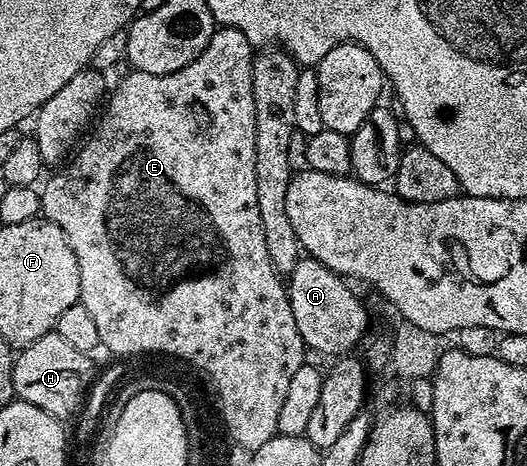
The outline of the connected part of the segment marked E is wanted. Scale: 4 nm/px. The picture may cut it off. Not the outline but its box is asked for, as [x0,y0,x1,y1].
[40,26,307,445]

